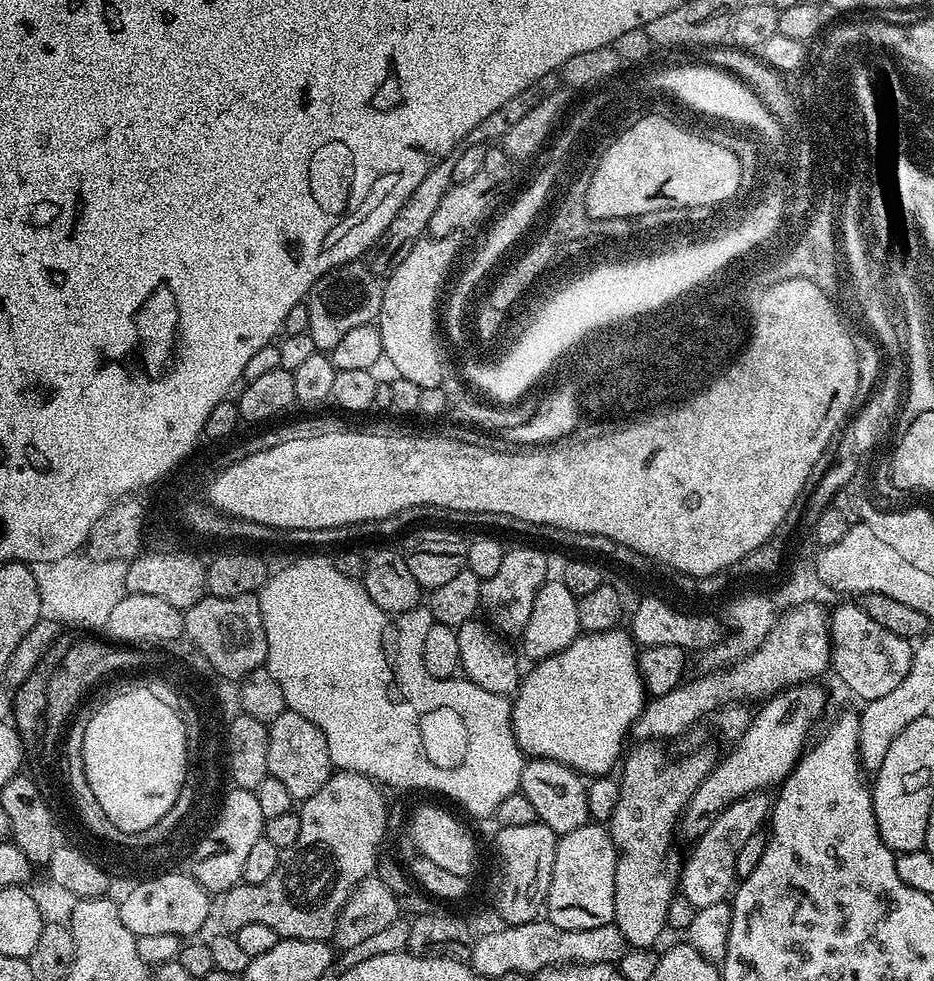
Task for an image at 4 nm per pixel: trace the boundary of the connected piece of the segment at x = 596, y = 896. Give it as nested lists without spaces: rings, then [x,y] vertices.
[[[589,822],[559,837],[546,901],[546,919],[563,931],[591,930],[613,923],[615,873],[616,847],[612,833],[603,823]]]

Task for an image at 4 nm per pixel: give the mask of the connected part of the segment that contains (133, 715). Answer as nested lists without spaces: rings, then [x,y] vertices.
[[[144,686],[132,688],[112,696],[84,726],[84,773],[99,806],[106,812],[114,826],[123,832],[144,831],[170,806],[182,790],[185,781],[187,730],[170,705],[153,700]]]

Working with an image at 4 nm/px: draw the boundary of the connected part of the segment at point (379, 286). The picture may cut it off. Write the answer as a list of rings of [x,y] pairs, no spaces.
[[[363,259],[351,260],[349,264],[339,264],[338,267],[329,270],[322,278],[318,278],[318,282],[314,282],[311,292],[306,297],[308,333],[310,338],[314,338],[317,349],[325,354],[331,353],[332,348],[338,346],[338,341],[349,330],[354,330],[354,326],[366,326],[373,323],[382,310],[383,297],[384,285],[381,277],[377,276]]]

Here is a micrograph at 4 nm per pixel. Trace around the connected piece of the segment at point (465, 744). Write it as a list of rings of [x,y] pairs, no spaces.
[[[304,556],[286,565],[281,572],[273,571],[258,595],[268,643],[268,672],[282,688],[287,711],[302,714],[306,722],[314,722],[314,726],[322,730],[333,769],[369,776],[381,786],[389,784],[392,788],[425,788],[428,792],[441,792],[457,800],[472,816],[491,817],[498,806],[502,806],[505,798],[510,798],[510,794],[518,791],[526,757],[512,733],[512,705],[509,697],[490,694],[490,690],[482,690],[482,686],[474,686],[474,682],[466,678],[439,680],[430,675],[426,666],[420,668],[424,661],[424,645],[420,643],[420,606],[413,608],[410,614],[382,611],[374,606],[374,602],[370,602],[370,594],[366,594],[363,583],[357,577],[342,574],[342,570],[338,570],[335,563],[324,556]]]

